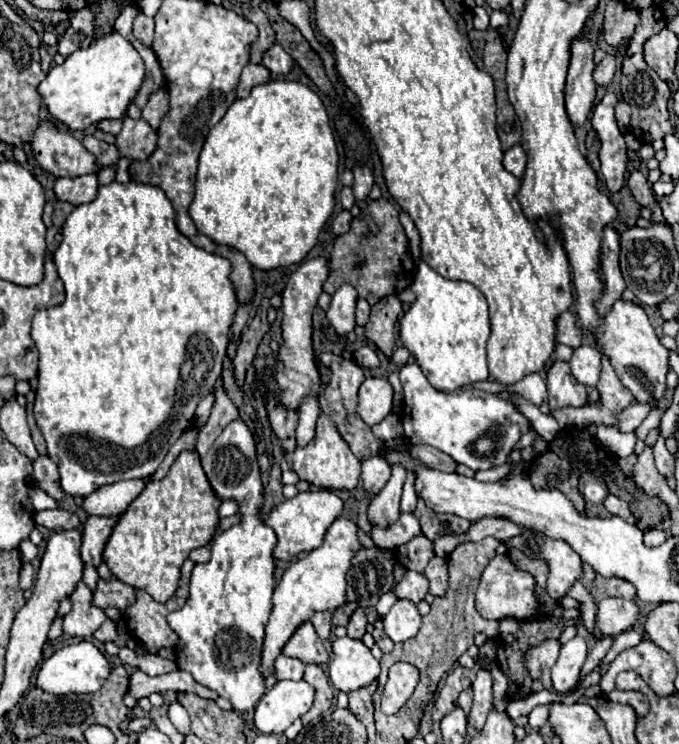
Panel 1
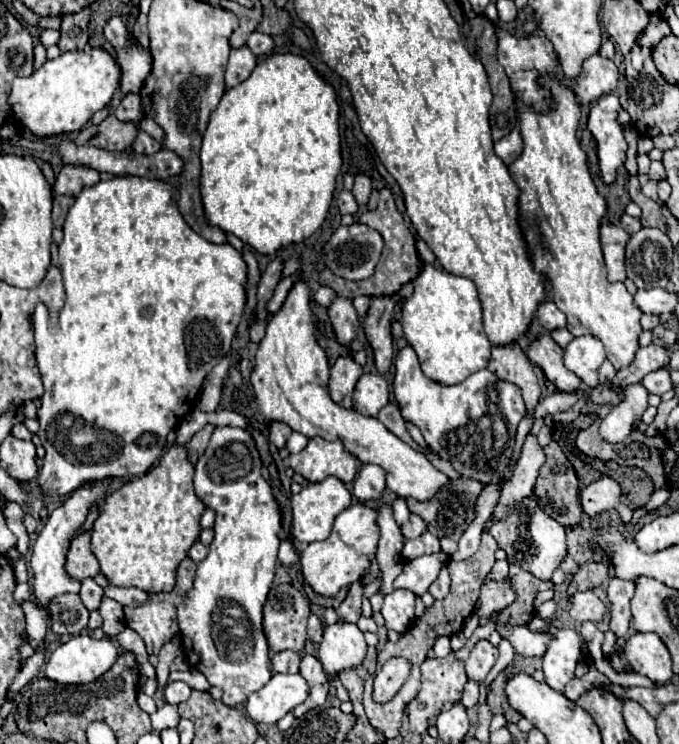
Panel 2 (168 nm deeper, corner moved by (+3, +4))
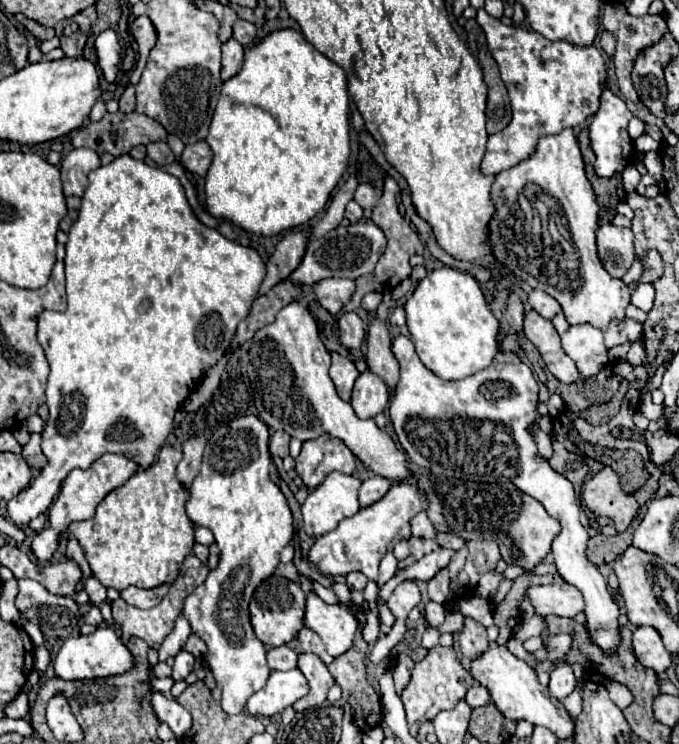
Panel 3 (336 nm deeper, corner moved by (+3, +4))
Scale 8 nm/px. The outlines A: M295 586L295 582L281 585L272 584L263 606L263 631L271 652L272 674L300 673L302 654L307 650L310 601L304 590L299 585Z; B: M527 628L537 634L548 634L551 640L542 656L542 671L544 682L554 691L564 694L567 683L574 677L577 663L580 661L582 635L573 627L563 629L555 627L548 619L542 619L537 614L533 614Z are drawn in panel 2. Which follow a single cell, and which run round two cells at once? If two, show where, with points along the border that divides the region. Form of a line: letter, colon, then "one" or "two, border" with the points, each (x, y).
A: two, border (271, 654), (286, 649), (295, 650), (301, 654)
B: one

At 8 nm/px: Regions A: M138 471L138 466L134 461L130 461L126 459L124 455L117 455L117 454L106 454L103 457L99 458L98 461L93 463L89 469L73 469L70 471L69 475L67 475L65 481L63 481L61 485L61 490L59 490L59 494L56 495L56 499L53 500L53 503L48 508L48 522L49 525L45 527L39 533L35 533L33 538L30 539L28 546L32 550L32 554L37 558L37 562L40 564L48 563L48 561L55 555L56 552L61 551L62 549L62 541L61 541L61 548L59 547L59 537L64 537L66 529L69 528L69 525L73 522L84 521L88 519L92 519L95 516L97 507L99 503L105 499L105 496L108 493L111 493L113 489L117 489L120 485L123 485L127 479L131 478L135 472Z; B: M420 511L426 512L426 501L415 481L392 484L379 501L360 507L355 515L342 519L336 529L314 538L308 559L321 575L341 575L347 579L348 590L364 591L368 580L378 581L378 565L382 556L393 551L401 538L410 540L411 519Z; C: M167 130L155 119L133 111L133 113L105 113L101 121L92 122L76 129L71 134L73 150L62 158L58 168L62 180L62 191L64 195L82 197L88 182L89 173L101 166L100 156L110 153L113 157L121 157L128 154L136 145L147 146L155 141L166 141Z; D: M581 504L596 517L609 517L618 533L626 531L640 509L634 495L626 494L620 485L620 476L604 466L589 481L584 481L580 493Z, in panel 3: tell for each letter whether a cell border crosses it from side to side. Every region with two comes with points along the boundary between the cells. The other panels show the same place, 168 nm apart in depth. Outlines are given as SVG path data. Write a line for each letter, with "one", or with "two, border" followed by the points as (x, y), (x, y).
A: one
B: two, border (345, 576), (349, 572), (356, 570), (368, 579)
C: two, border (73, 148), (86, 147), (93, 150), (99, 156)
D: one

